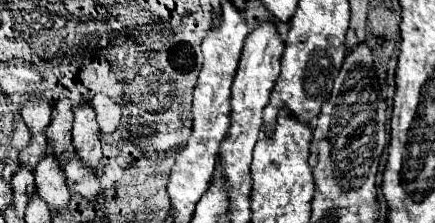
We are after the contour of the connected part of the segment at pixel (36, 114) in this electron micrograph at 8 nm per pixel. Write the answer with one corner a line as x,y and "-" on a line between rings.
44,97
28,99
22,105
22,119
26,121
30,133
44,131
48,127
50,113
52,113
52,107
50,107
50,103

